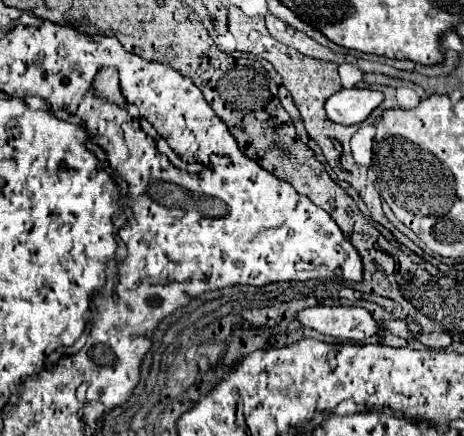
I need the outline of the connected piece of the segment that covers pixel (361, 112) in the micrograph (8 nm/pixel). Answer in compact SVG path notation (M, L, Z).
M342 89L326 101L326 113L330 121L340 125L362 123L380 103L384 95L372 89Z

